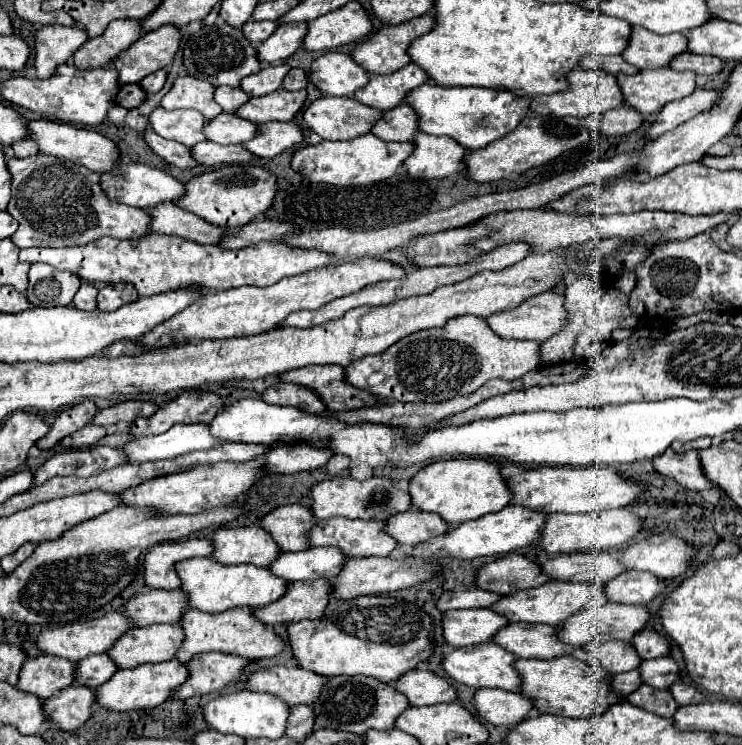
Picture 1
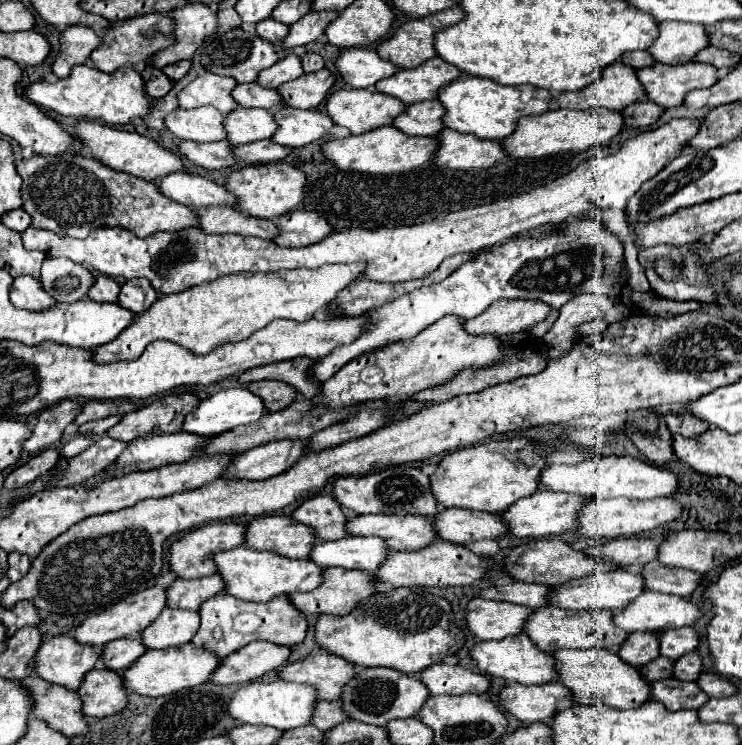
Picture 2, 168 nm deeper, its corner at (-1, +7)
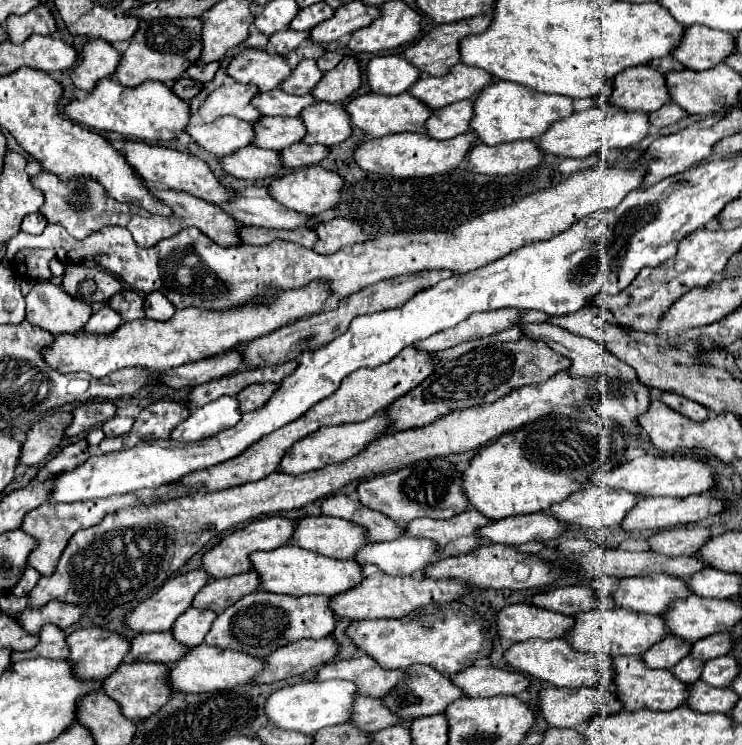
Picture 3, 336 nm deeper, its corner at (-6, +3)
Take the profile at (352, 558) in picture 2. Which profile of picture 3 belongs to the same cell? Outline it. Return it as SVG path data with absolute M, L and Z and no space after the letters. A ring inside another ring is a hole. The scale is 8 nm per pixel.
M402 536L390 542L376 542L360 548L354 554L358 564L374 564L390 576L412 576L420 574L430 562L436 562L436 544L428 538Z

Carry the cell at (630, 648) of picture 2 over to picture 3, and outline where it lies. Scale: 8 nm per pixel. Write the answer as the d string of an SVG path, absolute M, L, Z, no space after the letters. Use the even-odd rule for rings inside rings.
M666 634L666 638L662 638L650 650L644 652L642 660L648 668L672 668L676 662L680 662L684 656L688 656L690 646L692 644L688 644L686 640Z

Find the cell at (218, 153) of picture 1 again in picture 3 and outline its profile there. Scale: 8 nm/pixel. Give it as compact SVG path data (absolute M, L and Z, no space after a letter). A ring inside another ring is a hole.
M294 144L294 146L288 146L286 150L280 150L278 156L280 156L280 162L286 170L294 170L294 168L300 168L300 166L312 166L312 164L318 164L324 156L328 154L328 148L326 146L320 146L320 144Z

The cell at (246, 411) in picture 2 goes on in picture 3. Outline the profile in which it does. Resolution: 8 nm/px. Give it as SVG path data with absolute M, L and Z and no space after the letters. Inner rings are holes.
M222 396L218 400L212 400L180 422L176 430L172 430L172 440L178 442L196 442L208 436L214 436L222 430L228 430L240 422L240 402L234 396Z

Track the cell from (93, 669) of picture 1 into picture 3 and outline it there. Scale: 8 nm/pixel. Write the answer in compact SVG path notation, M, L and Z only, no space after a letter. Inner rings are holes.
M170 632L138 634L136 638L132 638L130 646L130 654L134 660L156 664L174 664L186 650L188 648L180 646L180 642L176 642Z

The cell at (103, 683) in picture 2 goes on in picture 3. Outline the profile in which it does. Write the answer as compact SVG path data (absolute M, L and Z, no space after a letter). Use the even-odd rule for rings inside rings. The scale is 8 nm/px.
M124 662L120 664L114 674L110 674L108 678L102 680L102 690L104 694L108 694L112 700L116 700L120 704L120 712L130 718L130 720L144 720L152 714L156 714L156 710L160 710L160 706L164 706L164 702L168 702L172 690L166 684L166 674L168 674L168 666L166 664L152 664L152 662Z

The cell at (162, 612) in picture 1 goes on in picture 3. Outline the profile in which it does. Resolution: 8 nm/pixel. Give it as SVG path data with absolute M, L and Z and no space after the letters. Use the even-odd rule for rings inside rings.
M244 572L244 574L236 574L230 578L220 578L220 580L210 580L208 586L204 586L196 598L192 600L194 608L200 610L214 610L216 614L228 606L232 606L232 602L240 600L244 594L254 592L256 586L256 574L252 572Z

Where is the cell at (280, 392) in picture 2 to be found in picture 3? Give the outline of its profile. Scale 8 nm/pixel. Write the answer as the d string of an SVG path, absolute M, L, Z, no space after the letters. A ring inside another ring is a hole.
M252 384L252 386L244 388L238 394L238 398L240 398L240 410L242 412L252 412L252 410L262 408L276 390L278 390L276 384Z

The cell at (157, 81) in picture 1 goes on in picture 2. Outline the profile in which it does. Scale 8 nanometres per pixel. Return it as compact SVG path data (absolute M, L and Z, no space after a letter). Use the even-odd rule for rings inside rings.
M181 60L181 62L177 62L177 64L169 64L169 66L165 66L163 68L163 72L171 78L171 80L181 80L189 70L191 70L191 60Z

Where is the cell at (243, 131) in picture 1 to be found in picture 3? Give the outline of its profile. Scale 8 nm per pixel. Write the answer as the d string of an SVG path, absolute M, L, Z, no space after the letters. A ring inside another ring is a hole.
M260 116L254 124L254 146L268 150L284 150L304 136L304 124L298 118Z

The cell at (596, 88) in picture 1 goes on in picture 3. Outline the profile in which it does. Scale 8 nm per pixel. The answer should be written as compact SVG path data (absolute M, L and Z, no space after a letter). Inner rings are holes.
M646 64L628 68L614 78L614 88L608 98L596 96L596 106L616 106L626 112L654 112L670 100L664 76L648 70Z

